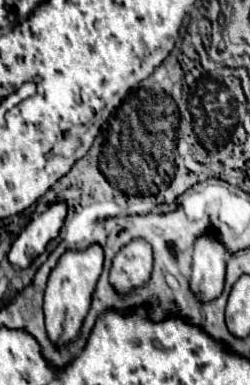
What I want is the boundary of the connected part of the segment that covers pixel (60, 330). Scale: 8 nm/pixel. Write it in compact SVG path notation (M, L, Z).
M98 243L90 245L84 251L68 249L64 255L58 259L56 267L50 271L48 277L48 287L44 295L44 313L46 313L46 329L48 337L54 343L66 343L72 341L82 325L82 319L86 317L90 309L90 297L96 287L96 281L102 273L102 263L104 263L104 251Z

